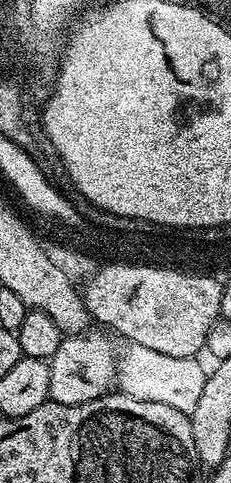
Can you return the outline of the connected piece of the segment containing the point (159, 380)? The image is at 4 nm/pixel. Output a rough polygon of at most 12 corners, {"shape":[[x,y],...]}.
{"shape":[[138,343],[115,363],[120,394],[193,412],[200,358]]}

